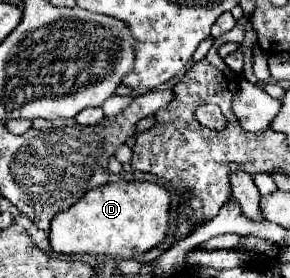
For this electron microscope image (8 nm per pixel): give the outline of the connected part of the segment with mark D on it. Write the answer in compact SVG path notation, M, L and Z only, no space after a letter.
M117 181L85 193L77 205L51 221L49 243L57 255L93 255L133 259L163 243L169 231L171 195L165 187L147 181Z

